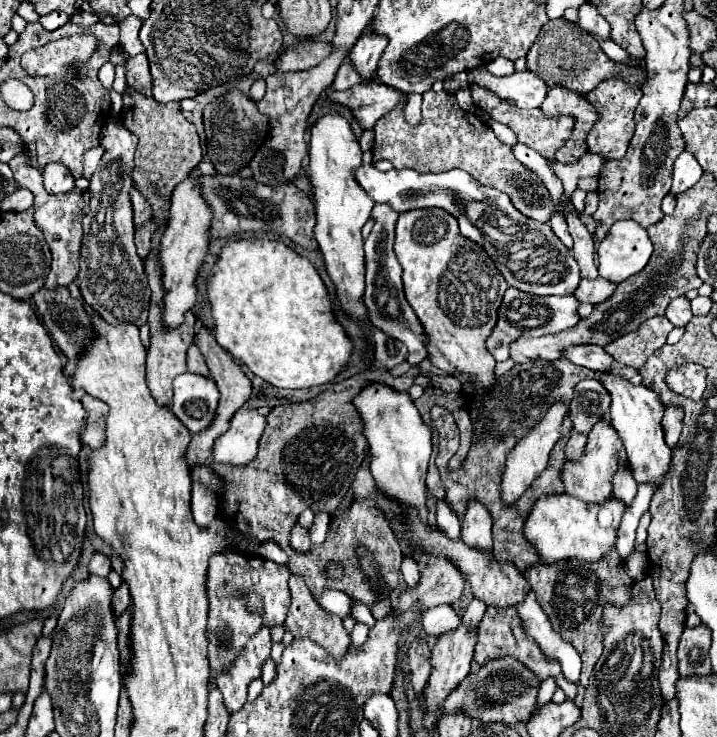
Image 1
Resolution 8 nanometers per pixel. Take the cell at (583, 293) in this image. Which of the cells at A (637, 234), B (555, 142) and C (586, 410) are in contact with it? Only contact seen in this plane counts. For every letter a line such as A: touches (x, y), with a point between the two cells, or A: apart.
A: touches (607, 280)
B: apart
C: apart

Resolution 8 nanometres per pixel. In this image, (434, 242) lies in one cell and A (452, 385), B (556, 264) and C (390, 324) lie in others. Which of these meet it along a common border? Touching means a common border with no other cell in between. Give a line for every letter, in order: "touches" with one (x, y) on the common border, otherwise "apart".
A: touches (453, 375)
B: touches (463, 236)
C: touches (403, 289)

